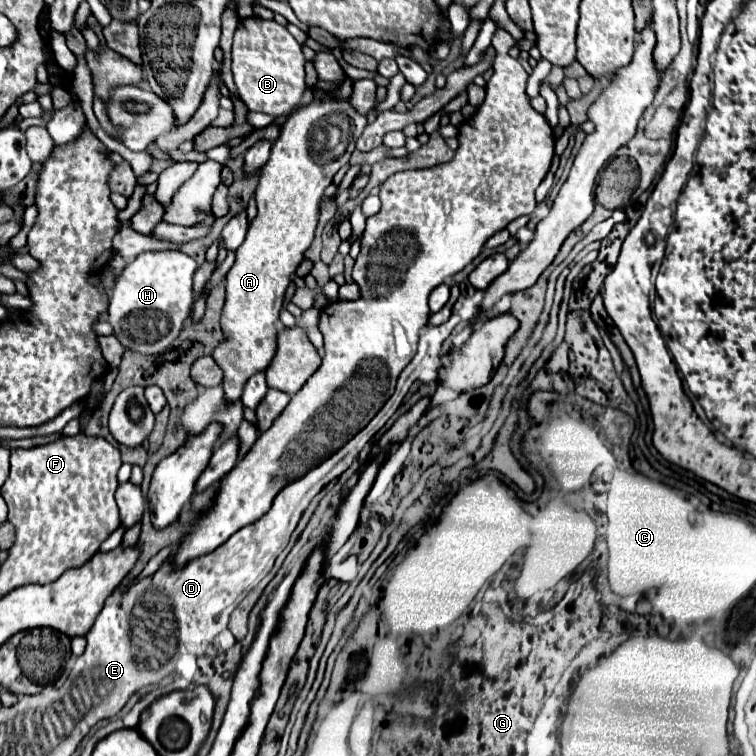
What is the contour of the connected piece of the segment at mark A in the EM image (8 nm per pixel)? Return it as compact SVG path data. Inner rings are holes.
M314 100L312 104L300 108L296 114L292 114L278 136L278 140L272 144L272 154L270 160L264 164L260 170L260 184L256 188L256 206L258 214L250 222L248 236L244 244L236 252L236 262L226 274L226 304L222 310L222 330L224 330L224 342L218 344L218 348L212 352L214 360L220 364L224 370L224 396L226 404L232 404L242 398L242 388L254 372L264 372L274 354L276 354L276 336L278 336L278 316L284 306L284 294L286 288L292 282L292 276L300 262L304 260L304 252L310 248L318 224L318 214L320 214L320 202L324 198L324 190L332 184L334 174L342 166L330 166L334 158L342 154L350 154L354 142L362 134L366 126L366 116L360 116L350 102L340 102L340 100Z

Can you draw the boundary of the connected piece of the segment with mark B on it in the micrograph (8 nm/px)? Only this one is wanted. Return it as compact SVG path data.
M258 16L238 22L232 44L232 72L240 98L250 112L266 112L274 116L290 114L306 90L304 64L306 58L302 54L302 46L286 30L286 26Z

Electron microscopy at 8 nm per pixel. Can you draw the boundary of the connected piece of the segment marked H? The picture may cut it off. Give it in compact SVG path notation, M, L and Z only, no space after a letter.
M180 250L144 252L122 270L110 296L108 322L114 326L114 334L128 350L136 350L140 354L158 354L170 348L190 316L196 298L196 270L196 260Z

